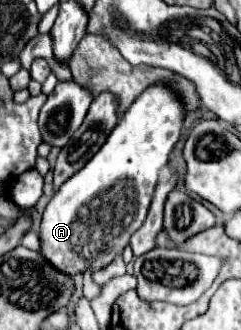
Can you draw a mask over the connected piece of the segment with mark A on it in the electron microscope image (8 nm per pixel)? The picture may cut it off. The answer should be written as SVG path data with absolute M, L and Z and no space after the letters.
M153 84L131 104L131 108L117 122L117 126L113 128L101 150L53 194L41 216L39 252L57 272L67 272L67 276L71 278L87 270L97 272L109 266L111 260L125 250L129 238L133 236L135 230L141 228L147 216L159 172L167 164L167 156L181 136L183 120L185 110L183 104L179 102L179 96L167 84Z

